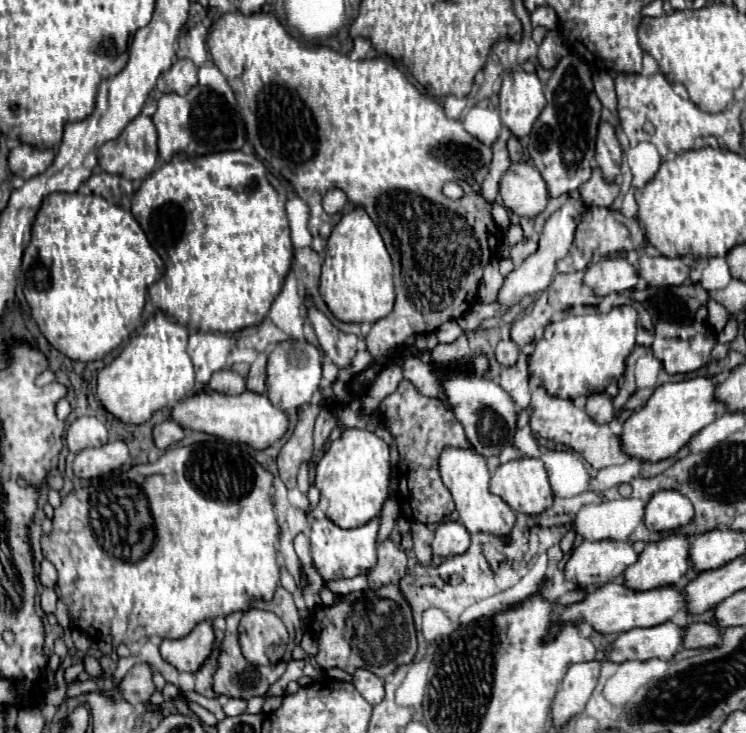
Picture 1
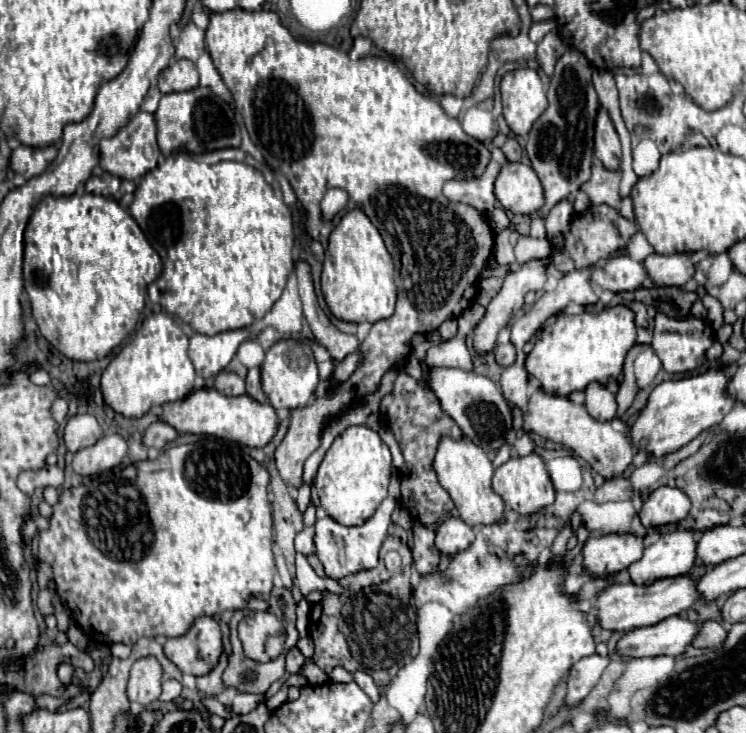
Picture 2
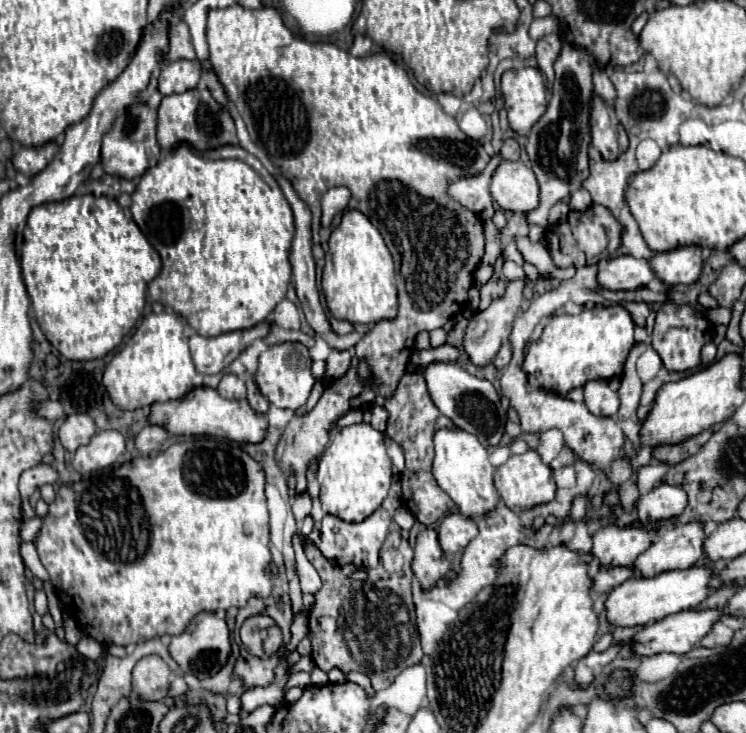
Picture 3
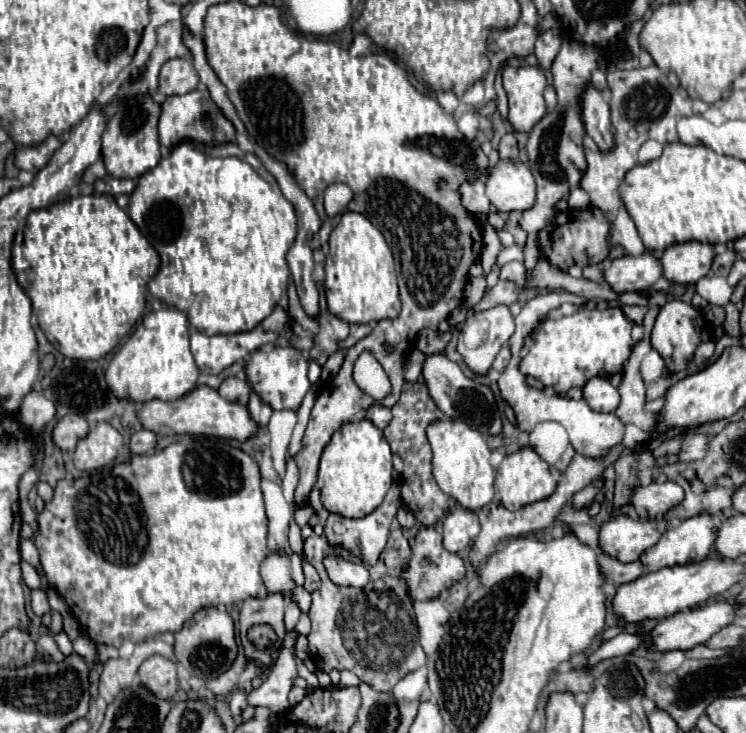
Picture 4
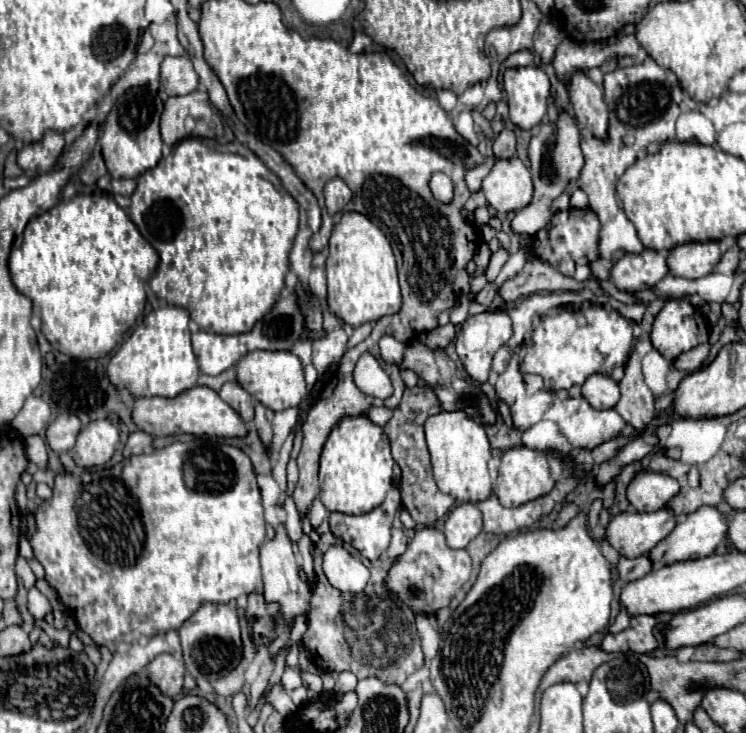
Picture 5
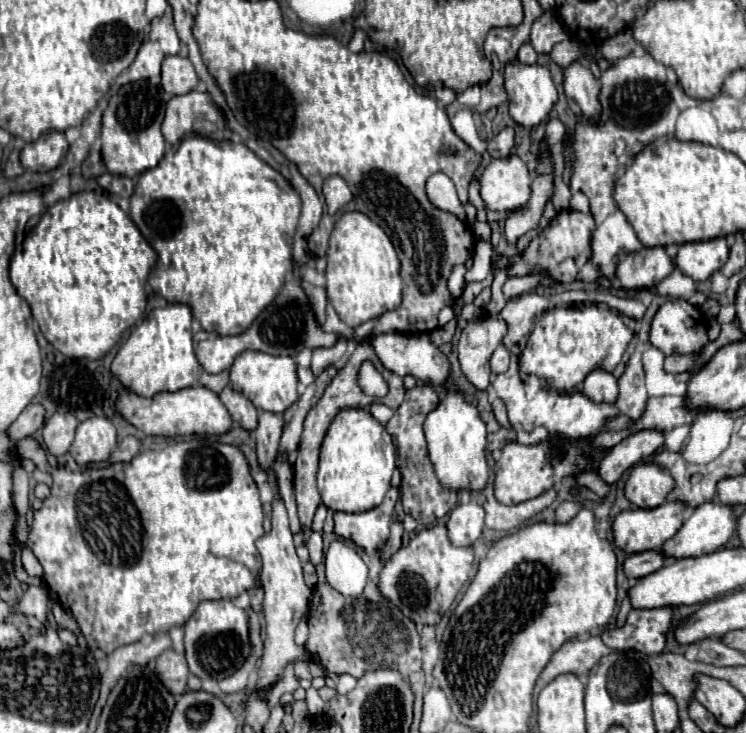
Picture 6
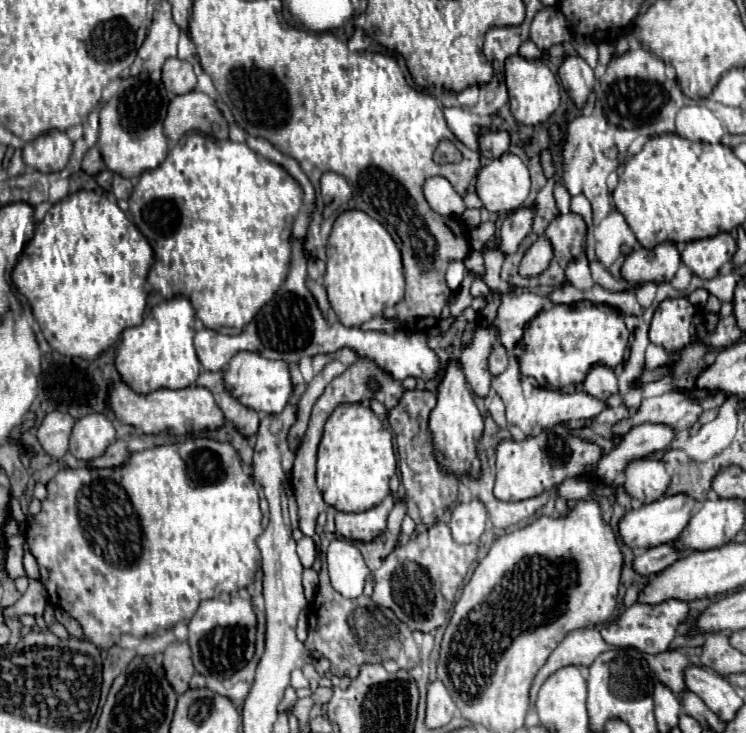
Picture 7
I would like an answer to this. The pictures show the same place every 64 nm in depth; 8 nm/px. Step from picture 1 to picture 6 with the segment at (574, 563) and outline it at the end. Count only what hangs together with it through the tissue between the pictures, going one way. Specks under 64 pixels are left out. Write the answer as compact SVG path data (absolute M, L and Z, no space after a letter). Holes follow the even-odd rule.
M664 502L658 508L650 508L650 510L642 510L642 508L624 510L616 516L616 520L612 524L614 544L628 554L646 552L646 550L660 550L660 546L680 530L682 512L684 512L682 502Z

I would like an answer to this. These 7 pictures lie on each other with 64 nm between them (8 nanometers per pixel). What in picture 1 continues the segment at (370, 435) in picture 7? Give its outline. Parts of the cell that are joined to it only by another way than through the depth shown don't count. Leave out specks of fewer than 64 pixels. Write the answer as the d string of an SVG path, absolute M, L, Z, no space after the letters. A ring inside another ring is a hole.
M344 430L316 466L314 484L320 490L318 508L340 528L358 528L376 518L390 494L388 444L370 430Z

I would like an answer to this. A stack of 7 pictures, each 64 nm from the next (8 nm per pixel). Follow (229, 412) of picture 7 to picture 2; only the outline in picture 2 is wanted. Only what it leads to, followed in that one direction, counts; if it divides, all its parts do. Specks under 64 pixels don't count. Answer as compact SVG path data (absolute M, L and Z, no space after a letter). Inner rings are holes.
M220 372L214 378L214 388L220 394L226 394L226 396L242 396L242 394L246 394L244 380L234 372Z

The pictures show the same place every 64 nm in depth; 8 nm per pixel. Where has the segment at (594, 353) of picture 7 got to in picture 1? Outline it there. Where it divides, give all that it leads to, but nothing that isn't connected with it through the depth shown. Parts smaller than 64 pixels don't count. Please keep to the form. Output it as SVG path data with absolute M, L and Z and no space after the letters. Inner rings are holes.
M616 306L608 314L568 316L566 320L546 326L542 340L530 356L530 372L540 378L546 392L560 398L590 396L604 392L610 382L624 376L626 358L636 346L638 316L632 306Z

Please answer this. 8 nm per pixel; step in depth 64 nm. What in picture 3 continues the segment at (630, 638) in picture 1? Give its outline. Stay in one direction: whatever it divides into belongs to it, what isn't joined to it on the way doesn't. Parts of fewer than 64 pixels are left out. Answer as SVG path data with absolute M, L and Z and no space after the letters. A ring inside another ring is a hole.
M686 610L686 612L678 612L678 614L670 614L654 624L646 624L640 632L636 632L632 636L632 652L634 654L642 654L642 656L654 656L654 654L662 654L662 652L672 652L672 654L686 654L688 650L692 650L712 628L714 622L720 620L720 612L718 610Z

